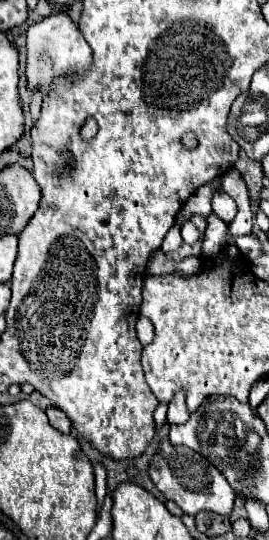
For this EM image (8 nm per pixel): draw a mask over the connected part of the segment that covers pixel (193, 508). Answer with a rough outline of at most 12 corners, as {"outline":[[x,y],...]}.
{"outline":[[164,439],[150,477],[188,515],[232,511],[234,489],[202,455]]}

